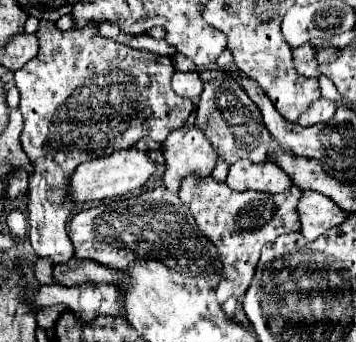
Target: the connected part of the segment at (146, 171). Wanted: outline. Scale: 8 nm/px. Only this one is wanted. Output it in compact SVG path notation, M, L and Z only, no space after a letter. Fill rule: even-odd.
M135 147L115 151L107 157L97 157L95 161L85 161L69 177L71 201L75 205L83 205L95 199L101 201L101 199L113 199L113 197L125 195L127 191L141 187L153 175L153 171L155 171L155 163L147 157L145 151L137 151Z

